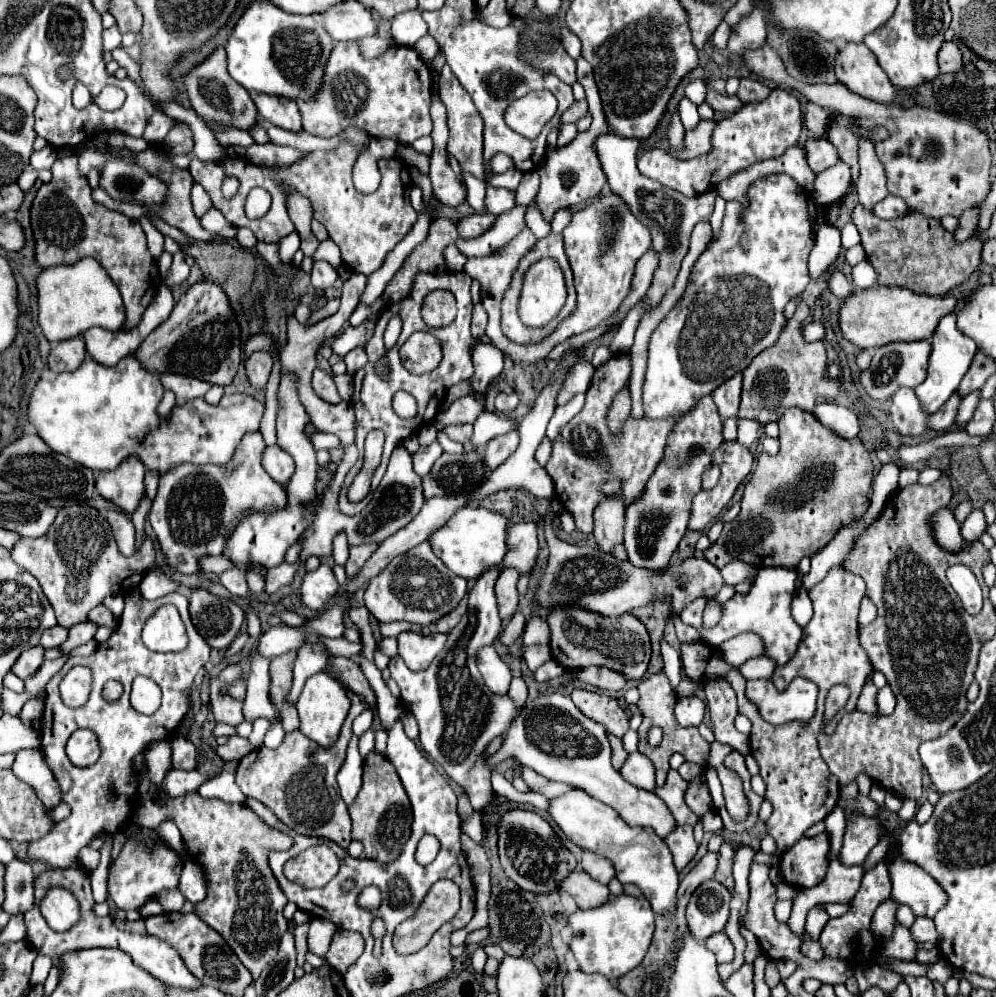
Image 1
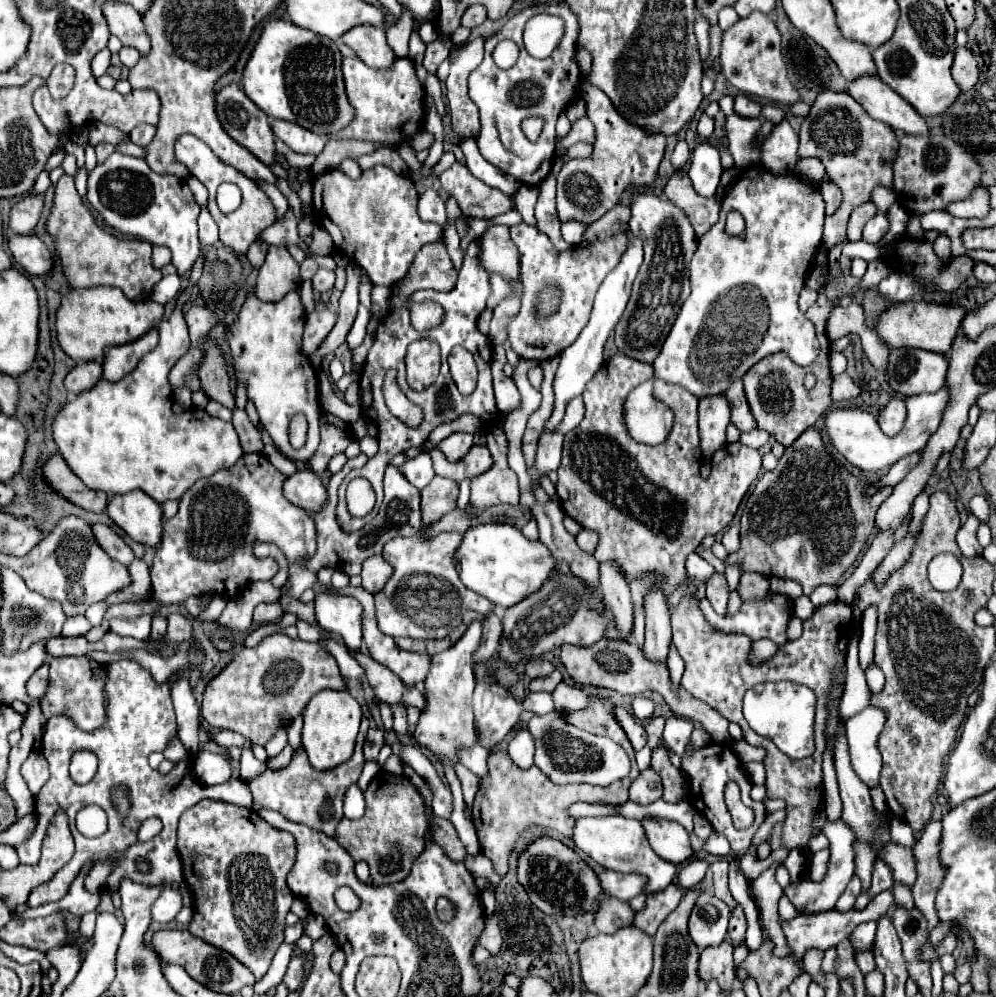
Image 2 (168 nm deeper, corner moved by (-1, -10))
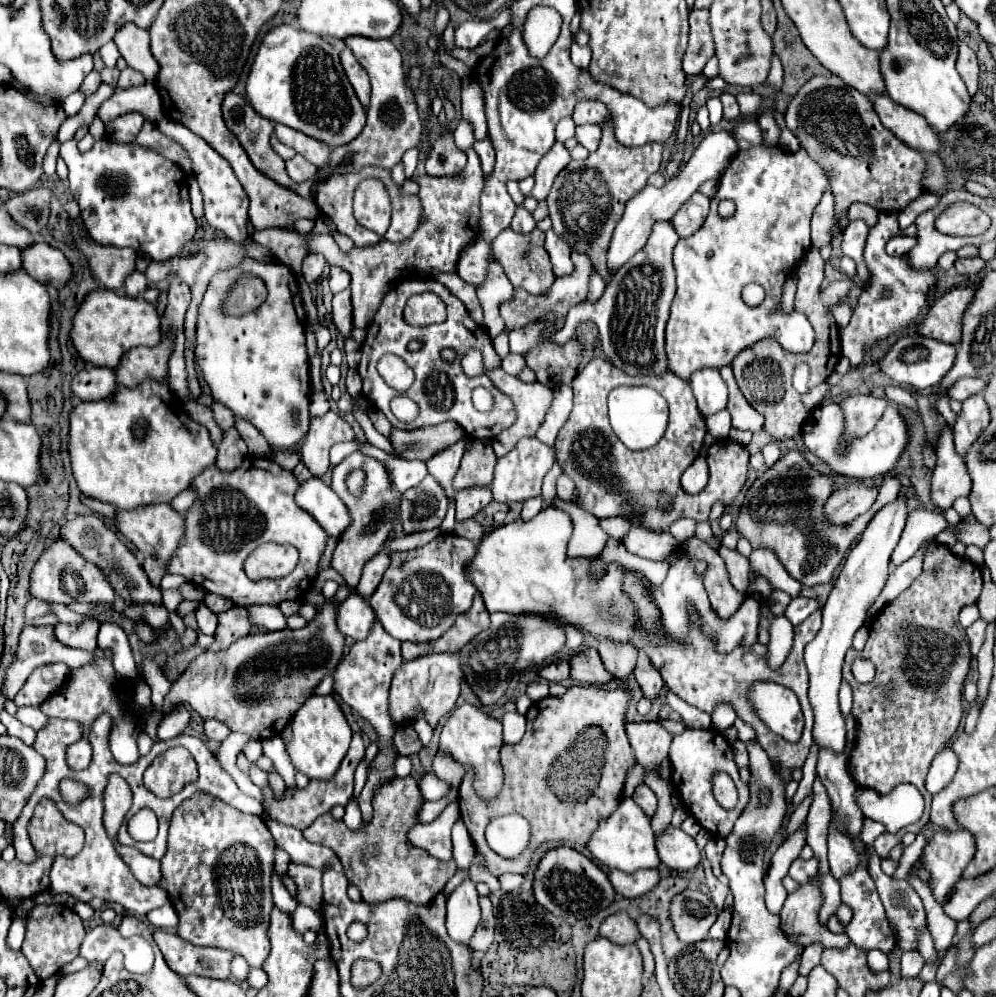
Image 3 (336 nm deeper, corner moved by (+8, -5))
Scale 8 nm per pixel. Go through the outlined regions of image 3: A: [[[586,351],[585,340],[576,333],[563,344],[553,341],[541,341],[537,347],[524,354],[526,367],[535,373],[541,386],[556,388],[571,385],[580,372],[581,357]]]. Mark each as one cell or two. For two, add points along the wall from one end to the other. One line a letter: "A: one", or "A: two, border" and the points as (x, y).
A: one

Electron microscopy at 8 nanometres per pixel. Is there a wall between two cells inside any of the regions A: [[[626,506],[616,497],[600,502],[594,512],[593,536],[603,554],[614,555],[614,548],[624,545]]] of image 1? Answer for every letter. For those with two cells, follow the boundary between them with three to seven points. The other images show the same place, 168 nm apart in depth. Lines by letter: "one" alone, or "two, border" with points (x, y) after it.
A: one

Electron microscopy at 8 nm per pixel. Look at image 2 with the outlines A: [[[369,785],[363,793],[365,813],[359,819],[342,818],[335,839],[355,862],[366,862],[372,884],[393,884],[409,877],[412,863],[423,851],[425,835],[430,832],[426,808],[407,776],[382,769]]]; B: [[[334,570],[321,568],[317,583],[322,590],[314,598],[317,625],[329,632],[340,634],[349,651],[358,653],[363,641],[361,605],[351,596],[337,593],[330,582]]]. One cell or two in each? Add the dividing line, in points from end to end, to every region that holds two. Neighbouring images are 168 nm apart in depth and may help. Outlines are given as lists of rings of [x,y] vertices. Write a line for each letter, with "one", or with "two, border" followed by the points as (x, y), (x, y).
A: one
B: one

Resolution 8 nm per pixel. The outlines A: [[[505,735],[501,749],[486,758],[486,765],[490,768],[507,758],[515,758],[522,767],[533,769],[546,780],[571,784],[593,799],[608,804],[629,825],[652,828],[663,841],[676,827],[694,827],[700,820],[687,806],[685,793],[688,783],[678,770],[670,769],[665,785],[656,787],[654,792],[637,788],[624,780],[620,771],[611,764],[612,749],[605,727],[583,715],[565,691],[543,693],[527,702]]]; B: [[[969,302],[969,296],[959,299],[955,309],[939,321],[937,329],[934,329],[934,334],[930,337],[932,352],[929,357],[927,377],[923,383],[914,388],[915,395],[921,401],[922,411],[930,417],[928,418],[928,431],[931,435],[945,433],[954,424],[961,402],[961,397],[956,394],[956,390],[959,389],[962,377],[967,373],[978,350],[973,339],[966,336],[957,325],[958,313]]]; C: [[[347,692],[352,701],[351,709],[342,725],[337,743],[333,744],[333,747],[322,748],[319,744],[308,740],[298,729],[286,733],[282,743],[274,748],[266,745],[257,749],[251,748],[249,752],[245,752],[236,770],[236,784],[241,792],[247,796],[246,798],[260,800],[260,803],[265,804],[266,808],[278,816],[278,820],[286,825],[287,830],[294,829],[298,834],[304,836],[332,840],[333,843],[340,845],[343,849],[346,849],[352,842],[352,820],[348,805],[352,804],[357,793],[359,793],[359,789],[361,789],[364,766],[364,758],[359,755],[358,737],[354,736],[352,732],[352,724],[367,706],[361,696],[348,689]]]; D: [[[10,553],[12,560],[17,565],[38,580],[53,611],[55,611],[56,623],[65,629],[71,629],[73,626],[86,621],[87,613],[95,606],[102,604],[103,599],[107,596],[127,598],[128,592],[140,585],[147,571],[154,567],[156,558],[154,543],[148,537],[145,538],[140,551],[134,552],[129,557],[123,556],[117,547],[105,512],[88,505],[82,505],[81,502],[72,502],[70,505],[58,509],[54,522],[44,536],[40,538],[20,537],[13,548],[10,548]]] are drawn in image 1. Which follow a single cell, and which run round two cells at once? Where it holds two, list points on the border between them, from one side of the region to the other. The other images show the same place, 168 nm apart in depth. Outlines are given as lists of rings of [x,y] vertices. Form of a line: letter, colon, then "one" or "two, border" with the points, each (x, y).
A: two, border (654, 792), (669, 809), (678, 825)
B: two, border (955, 393), (942, 406), (929, 416)
C: two, border (353, 735), (347, 745), (344, 760), (334, 776), (338, 786), (338, 795), (347, 805)
D: one

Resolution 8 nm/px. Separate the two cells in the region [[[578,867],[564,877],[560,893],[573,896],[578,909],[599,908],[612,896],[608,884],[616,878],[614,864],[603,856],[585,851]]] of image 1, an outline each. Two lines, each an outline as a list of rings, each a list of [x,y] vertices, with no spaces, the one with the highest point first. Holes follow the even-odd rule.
[[[585,851],[582,860],[578,863],[579,870],[589,874],[591,878],[597,880],[601,884],[608,885],[611,880],[616,878],[616,870],[613,863],[603,856],[599,856],[594,852]]]
[[[575,869],[564,877],[560,893],[573,896],[578,909],[599,908],[612,896],[608,885],[597,882],[584,871]]]

